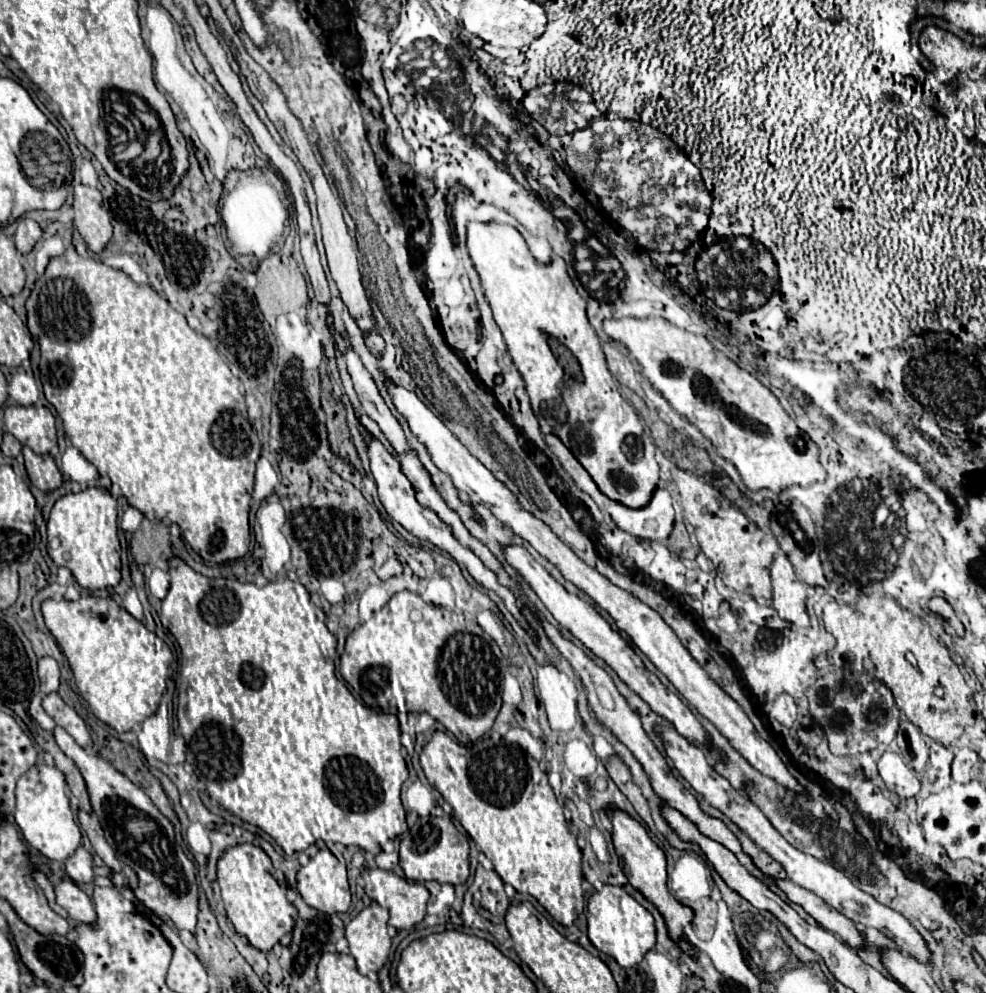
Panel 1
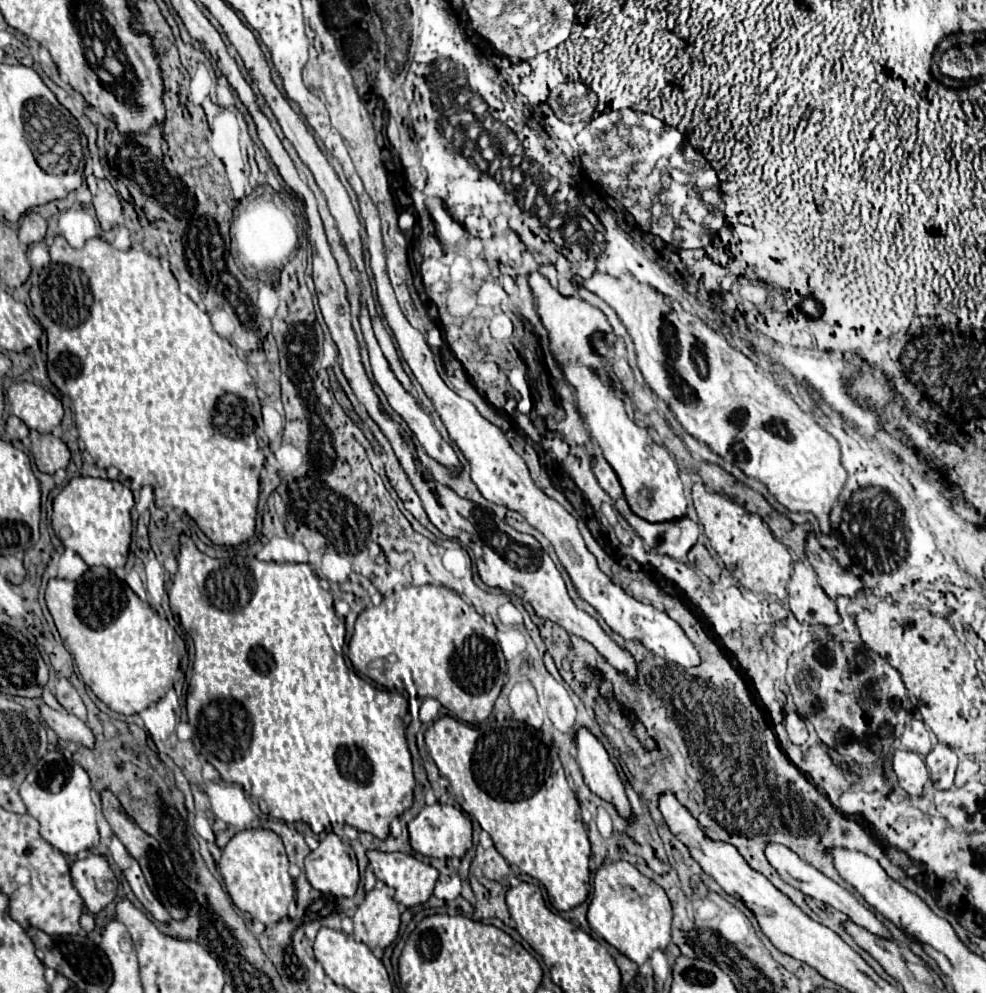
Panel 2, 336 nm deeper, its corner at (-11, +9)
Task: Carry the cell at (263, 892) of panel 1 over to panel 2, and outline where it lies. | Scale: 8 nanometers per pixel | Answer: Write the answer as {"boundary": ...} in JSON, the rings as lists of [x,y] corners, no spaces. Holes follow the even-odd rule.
{"boundary":[[[249,828],[237,832],[223,848],[223,856],[217,868],[225,880],[233,904],[241,912],[249,912],[255,920],[263,924],[279,922],[283,916],[287,916],[289,902],[295,896],[295,886],[293,886],[293,878],[287,872],[289,862],[283,842],[275,832],[263,828],[257,830]]]}

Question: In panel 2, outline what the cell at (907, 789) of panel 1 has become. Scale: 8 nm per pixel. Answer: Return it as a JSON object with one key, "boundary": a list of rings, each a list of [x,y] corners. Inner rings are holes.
{"boundary":[[[897,750],[893,756],[893,768],[895,768],[895,774],[899,778],[901,788],[909,796],[919,796],[923,790],[923,784],[929,778],[929,772],[927,772],[923,758],[915,752]]]}

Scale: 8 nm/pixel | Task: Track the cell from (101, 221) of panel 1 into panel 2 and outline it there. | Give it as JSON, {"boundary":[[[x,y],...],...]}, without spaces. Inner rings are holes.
{"boundary":[[[85,168],[85,180],[93,194],[93,206],[97,212],[97,220],[105,232],[113,230],[121,222],[121,200],[119,194],[113,190],[109,180],[99,180],[93,176],[91,168]]]}

